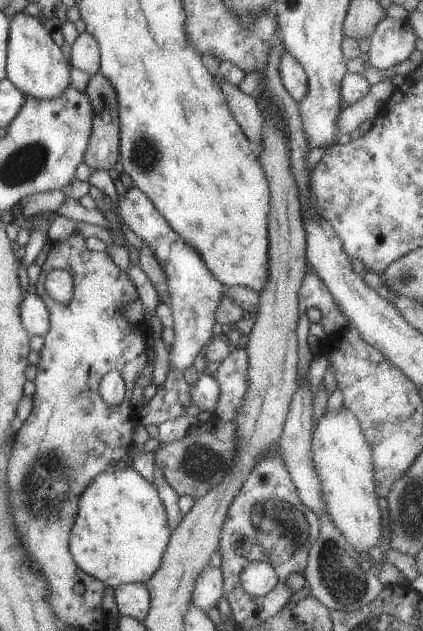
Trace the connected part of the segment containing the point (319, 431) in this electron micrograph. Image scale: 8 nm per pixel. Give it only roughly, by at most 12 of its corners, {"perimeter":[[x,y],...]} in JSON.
{"perimeter":[[326,409],[311,461],[325,507],[367,556],[381,543],[373,455],[360,421]]}

